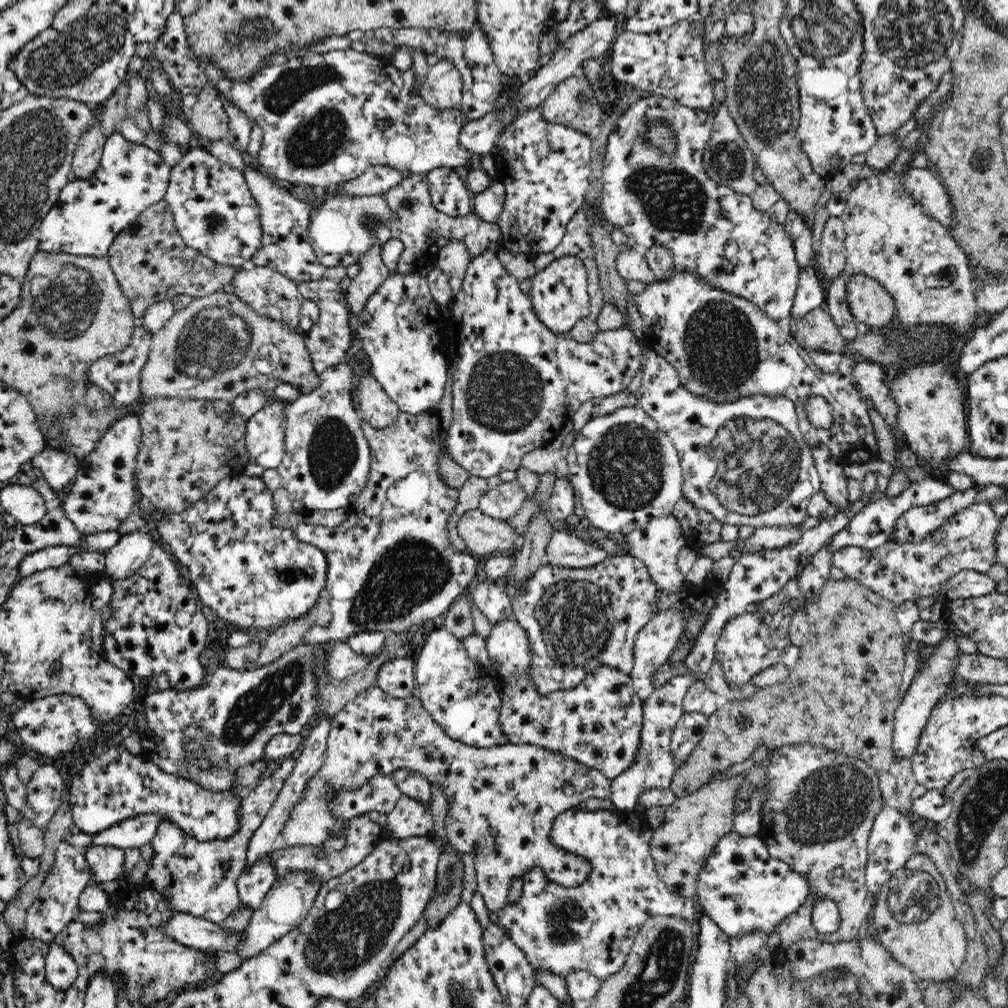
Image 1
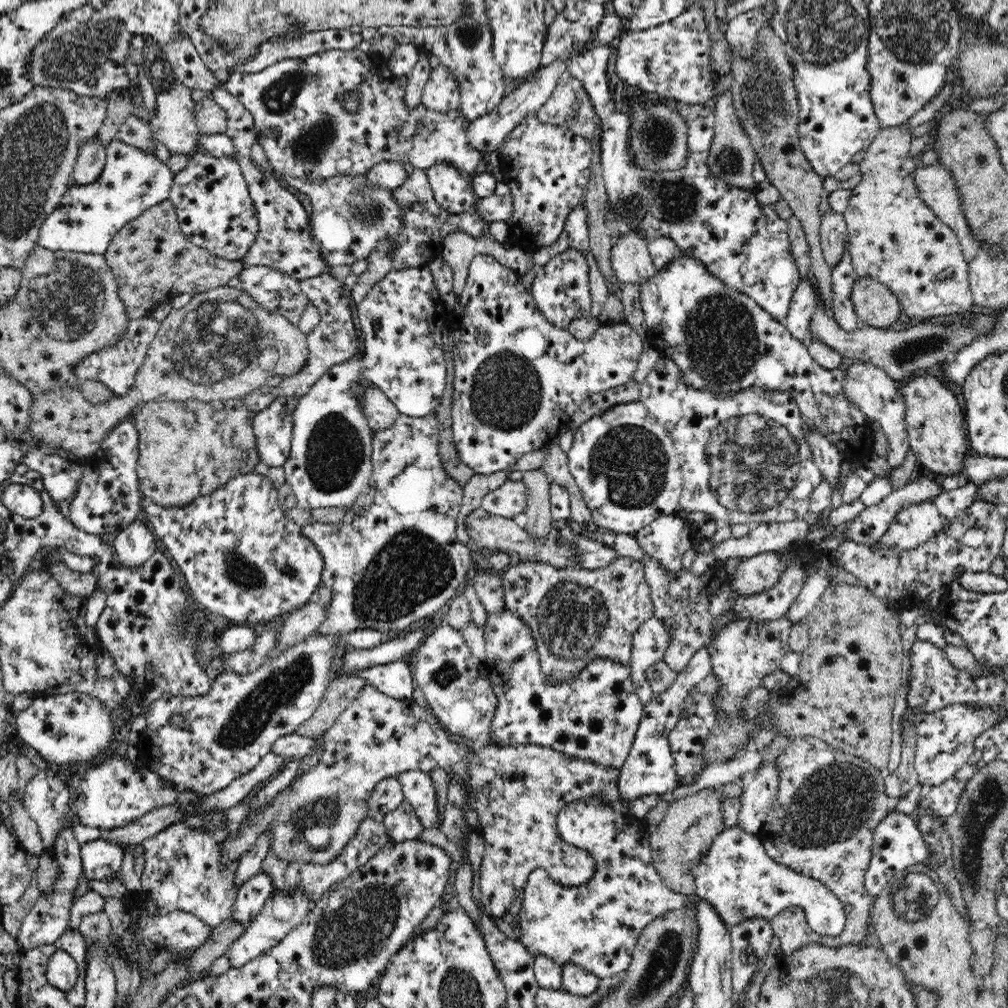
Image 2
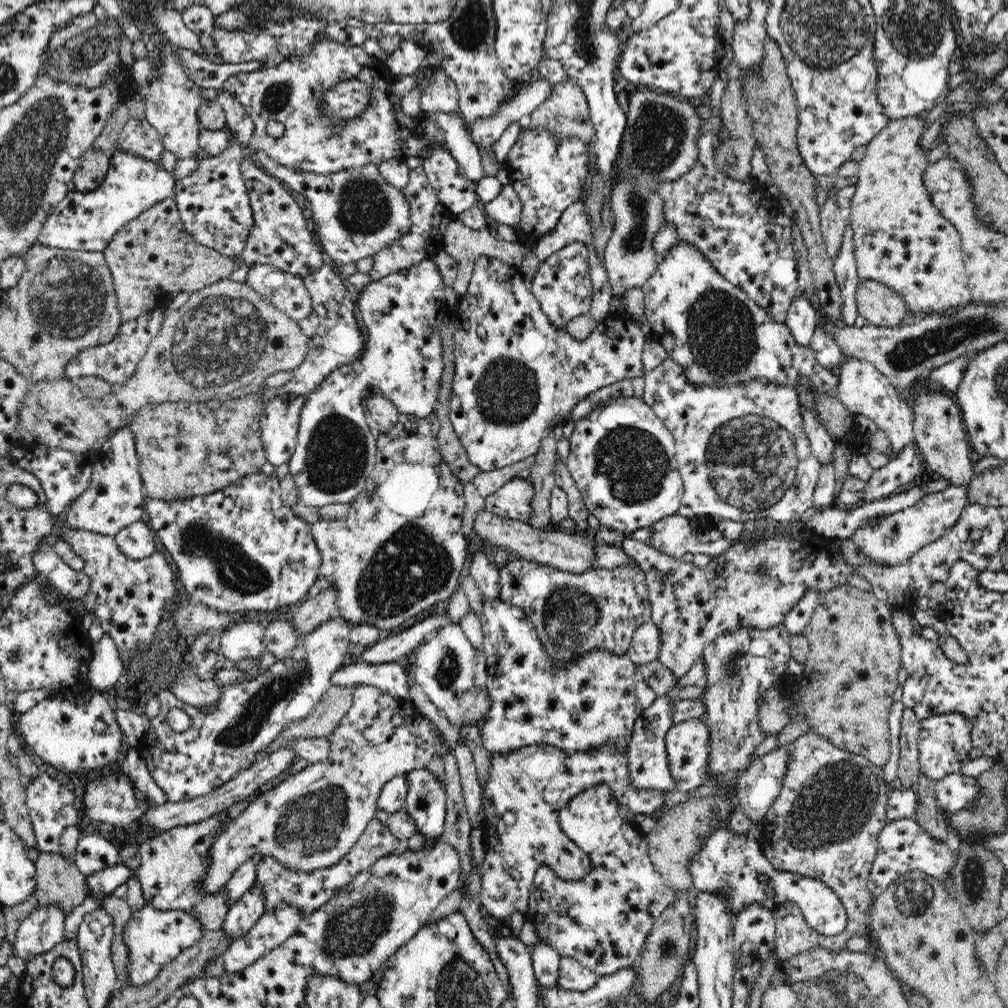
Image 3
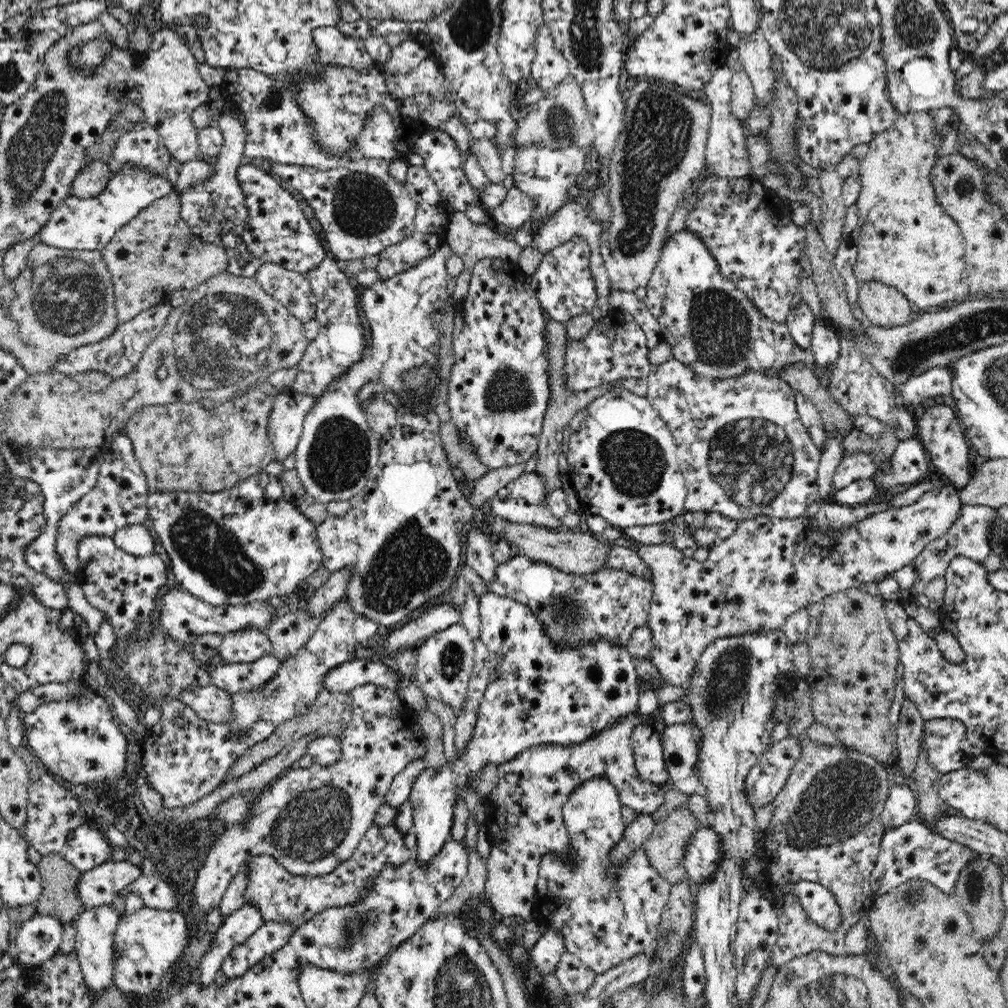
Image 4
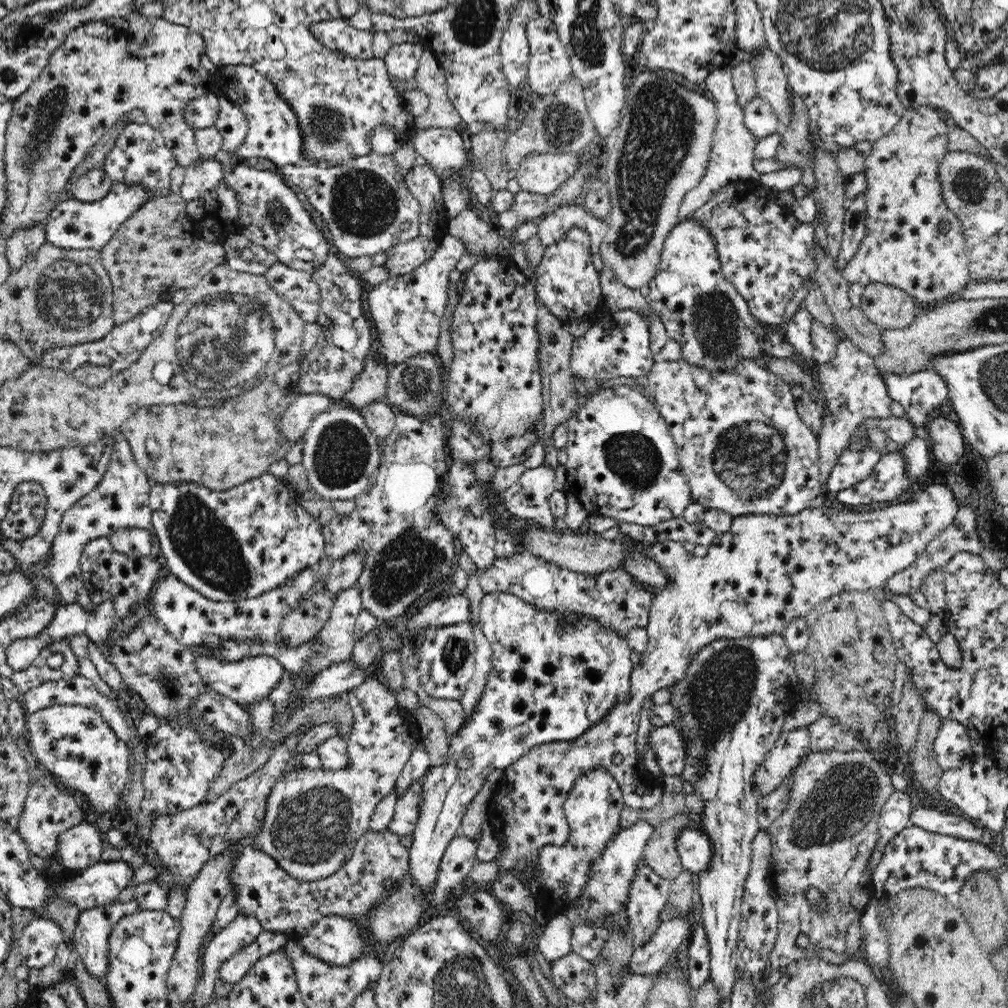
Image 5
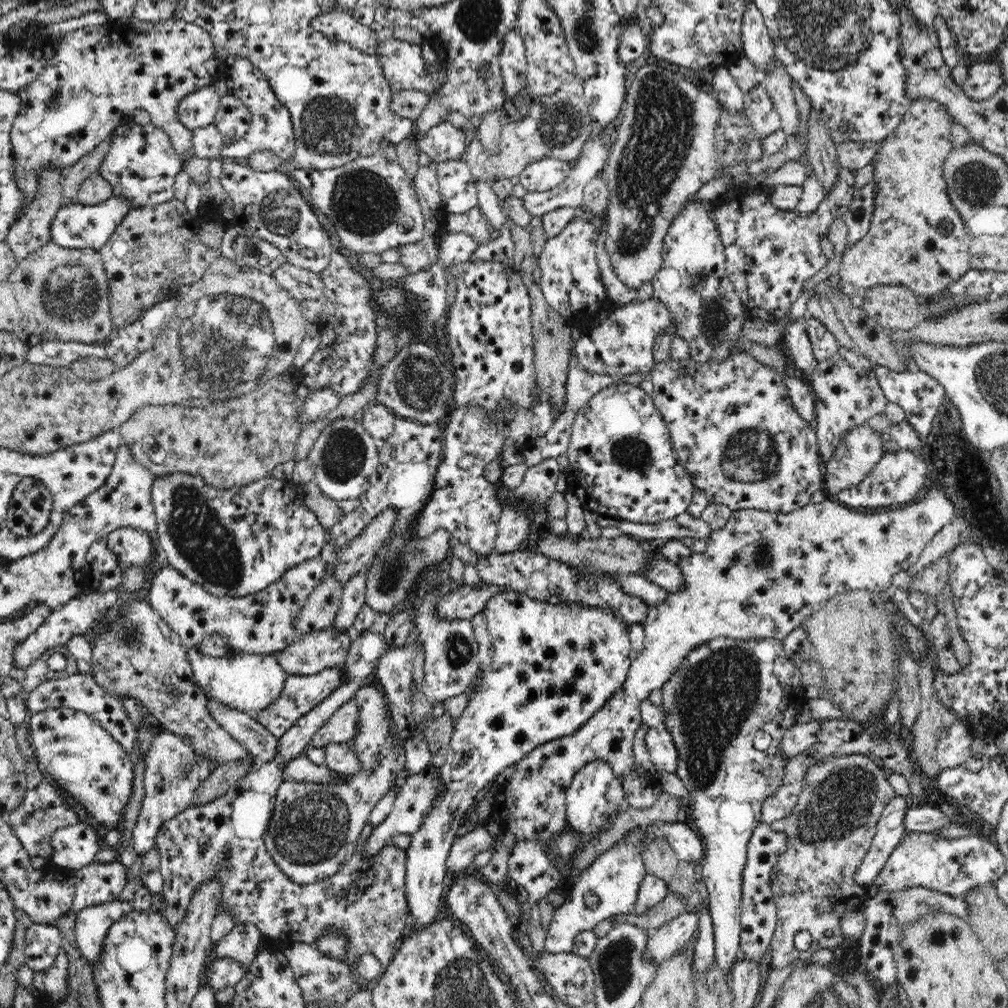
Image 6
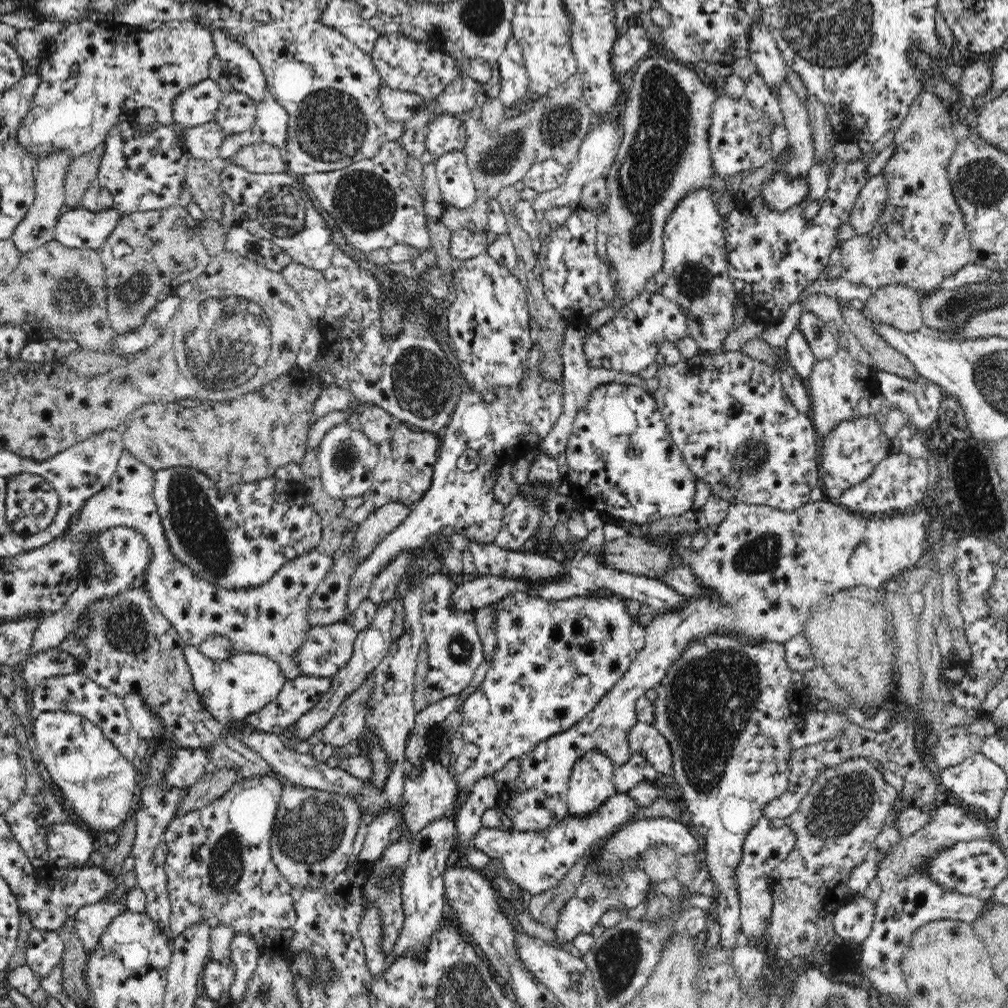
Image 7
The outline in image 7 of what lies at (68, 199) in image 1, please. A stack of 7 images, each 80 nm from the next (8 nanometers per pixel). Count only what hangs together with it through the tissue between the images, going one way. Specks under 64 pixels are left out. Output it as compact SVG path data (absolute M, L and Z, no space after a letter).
M115 207L100 212L70 209L58 219L55 239L64 246L98 250L121 217Z

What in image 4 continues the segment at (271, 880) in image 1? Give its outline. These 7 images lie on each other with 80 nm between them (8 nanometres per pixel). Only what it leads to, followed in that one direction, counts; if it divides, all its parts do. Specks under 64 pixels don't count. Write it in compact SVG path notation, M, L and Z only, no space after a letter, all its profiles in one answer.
M242 905L235 913L227 916L221 927L213 934L208 950L200 958L195 980L206 987L214 983L214 977L221 968L224 958L236 946L250 938L263 920L261 912L254 905Z

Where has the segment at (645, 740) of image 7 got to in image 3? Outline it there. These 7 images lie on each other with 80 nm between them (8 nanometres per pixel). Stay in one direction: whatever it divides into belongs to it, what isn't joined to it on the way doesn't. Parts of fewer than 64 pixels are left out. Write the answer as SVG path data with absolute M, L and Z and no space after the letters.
M700 719L673 723L666 732L668 766L678 790L690 792L704 784L709 743L708 727Z

